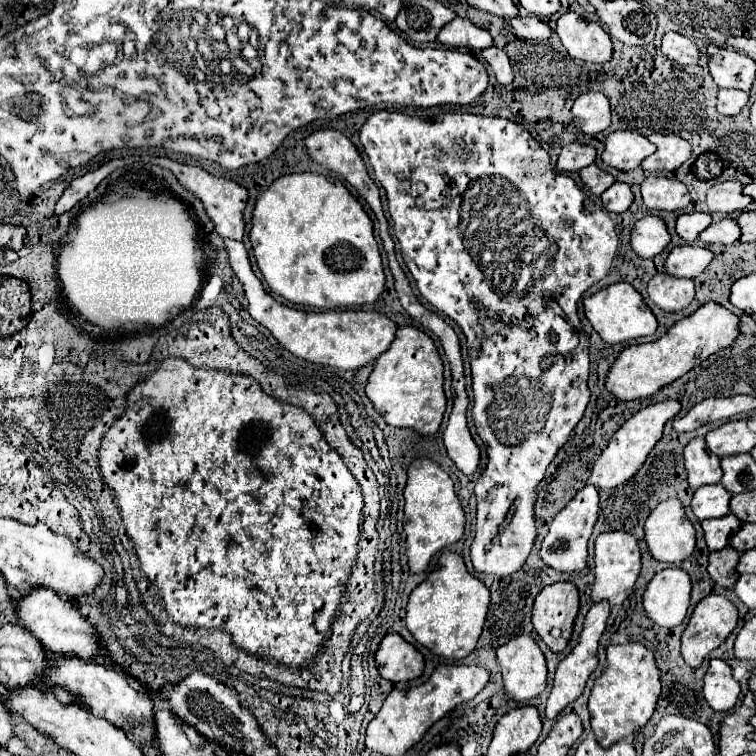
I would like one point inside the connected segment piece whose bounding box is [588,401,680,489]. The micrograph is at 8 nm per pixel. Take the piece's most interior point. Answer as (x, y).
(627, 450)

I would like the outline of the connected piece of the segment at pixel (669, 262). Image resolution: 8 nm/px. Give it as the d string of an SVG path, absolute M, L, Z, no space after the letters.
M676 245L664 263L666 273L672 277L686 277L696 279L712 261L712 253L704 247L696 245Z

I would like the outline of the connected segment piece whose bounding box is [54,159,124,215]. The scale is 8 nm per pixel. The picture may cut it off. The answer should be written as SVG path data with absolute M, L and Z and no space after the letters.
M120 159L120 161L116 161L116 163L108 163L108 165L100 167L100 171L90 171L90 173L86 173L86 175L82 175L82 177L74 179L74 181L66 187L66 191L64 191L64 195L60 197L60 201L56 203L56 211L54 211L54 213L60 215L60 213L64 213L64 211L70 211L78 201L82 201L90 191L94 191L96 185L98 185L104 177L108 177L116 167L120 167L122 161L124 161L124 159Z

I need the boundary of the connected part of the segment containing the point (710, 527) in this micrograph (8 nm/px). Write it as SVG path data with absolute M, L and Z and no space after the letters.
M730 513L720 519L704 519L700 525L704 529L704 539L708 549L718 551L728 545L728 535L732 537L732 533L736 533L736 529L740 527L740 521Z

